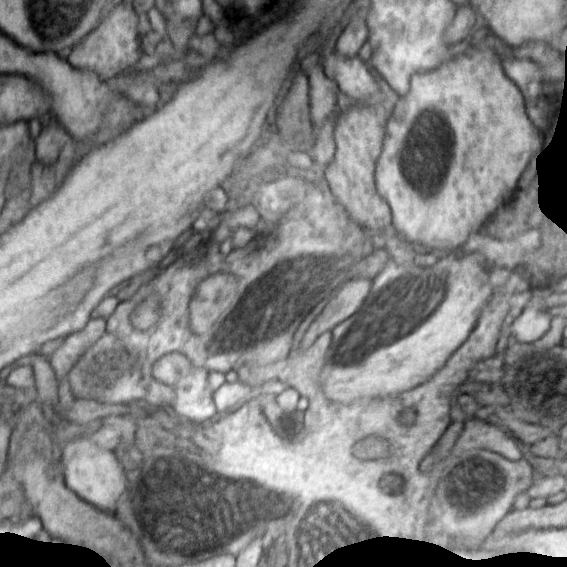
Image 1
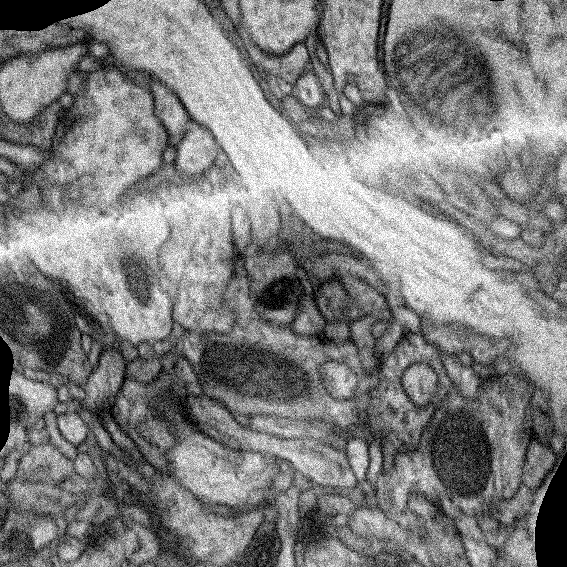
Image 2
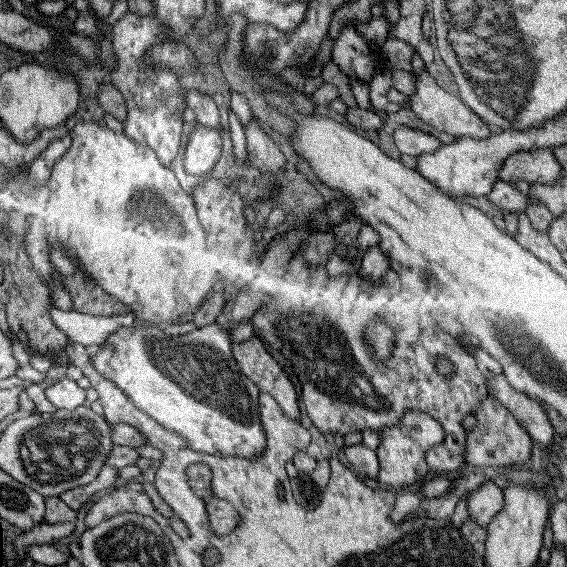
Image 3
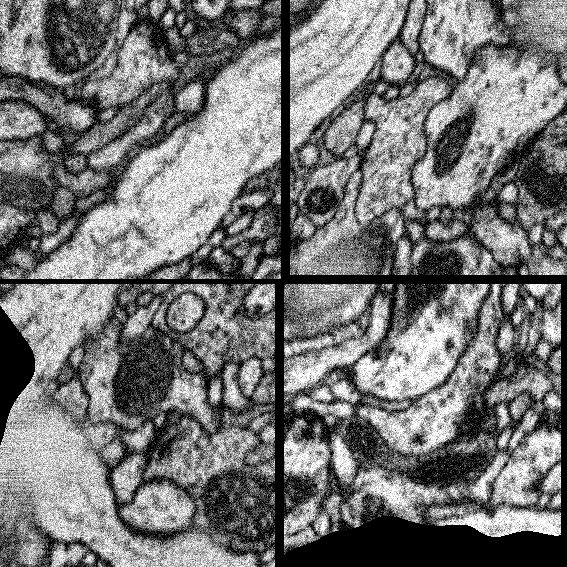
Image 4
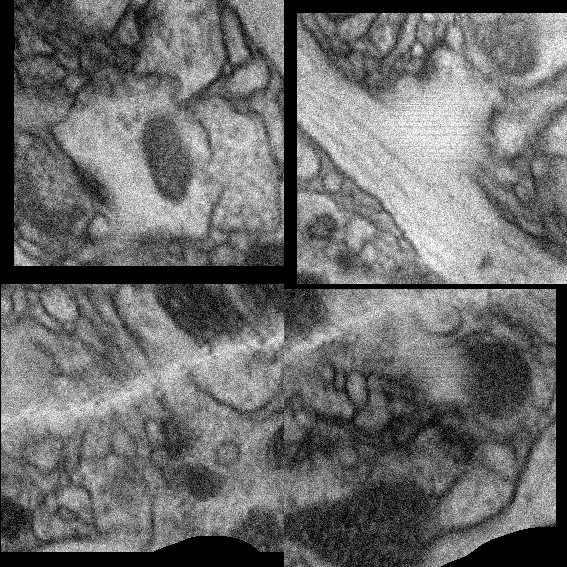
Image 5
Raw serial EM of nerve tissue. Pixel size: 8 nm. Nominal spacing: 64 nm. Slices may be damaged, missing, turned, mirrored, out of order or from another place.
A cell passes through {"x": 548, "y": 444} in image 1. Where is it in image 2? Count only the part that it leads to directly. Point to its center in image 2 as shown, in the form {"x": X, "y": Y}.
{"x": 39, "y": 566}

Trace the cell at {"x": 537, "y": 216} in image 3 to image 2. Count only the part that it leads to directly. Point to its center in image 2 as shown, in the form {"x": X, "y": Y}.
{"x": 544, "y": 271}

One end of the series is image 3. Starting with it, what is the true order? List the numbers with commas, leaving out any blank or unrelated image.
3, 1, 5, 4, 2

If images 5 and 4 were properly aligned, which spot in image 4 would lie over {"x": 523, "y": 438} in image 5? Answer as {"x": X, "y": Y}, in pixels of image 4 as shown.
{"x": 114, "y": 448}

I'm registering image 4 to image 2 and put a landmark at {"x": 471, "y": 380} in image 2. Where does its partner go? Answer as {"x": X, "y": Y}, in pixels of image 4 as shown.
{"x": 135, "y": 319}

